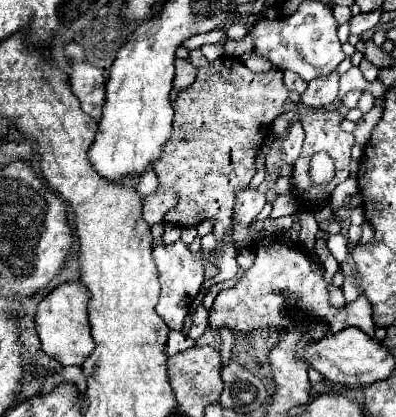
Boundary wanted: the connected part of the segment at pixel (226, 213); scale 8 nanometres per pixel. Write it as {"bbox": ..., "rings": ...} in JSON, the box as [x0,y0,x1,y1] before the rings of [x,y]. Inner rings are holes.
{"bbox":[154,48,288,290],"rings":[[[200,48],[192,50],[188,56],[190,64],[198,68],[198,76],[192,86],[186,90],[180,90],[176,100],[172,102],[174,108],[174,122],[172,122],[172,138],[166,142],[162,160],[154,164],[154,172],[158,176],[158,192],[176,192],[178,204],[164,216],[164,222],[176,224],[176,226],[196,226],[202,220],[213,220],[213,234],[218,238],[217,249],[221,250],[221,257],[218,260],[220,274],[212,280],[204,282],[204,290],[208,290],[216,282],[226,282],[238,276],[238,262],[236,262],[236,248],[232,242],[222,244],[222,236],[226,234],[226,228],[232,224],[234,214],[234,194],[240,188],[246,188],[256,172],[254,162],[256,154],[260,152],[262,144],[268,136],[268,126],[276,116],[284,112],[284,106],[288,102],[288,88],[282,82],[282,72],[270,70],[264,74],[250,72],[238,58],[234,56],[222,56],[214,62],[210,62]]]}

